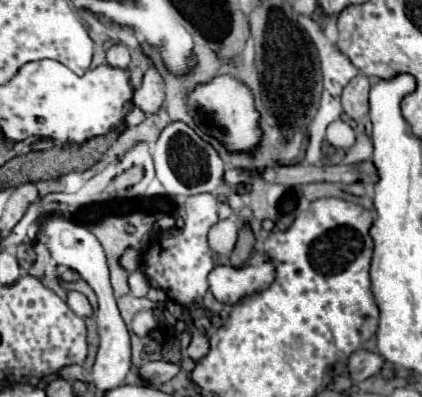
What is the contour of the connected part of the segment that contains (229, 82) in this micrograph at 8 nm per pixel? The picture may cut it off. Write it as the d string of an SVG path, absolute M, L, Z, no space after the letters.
M218 74L210 82L196 84L188 92L186 112L192 116L198 132L216 138L228 152L254 154L262 142L264 132L260 126L260 112L254 106L254 94L248 84L230 74Z

